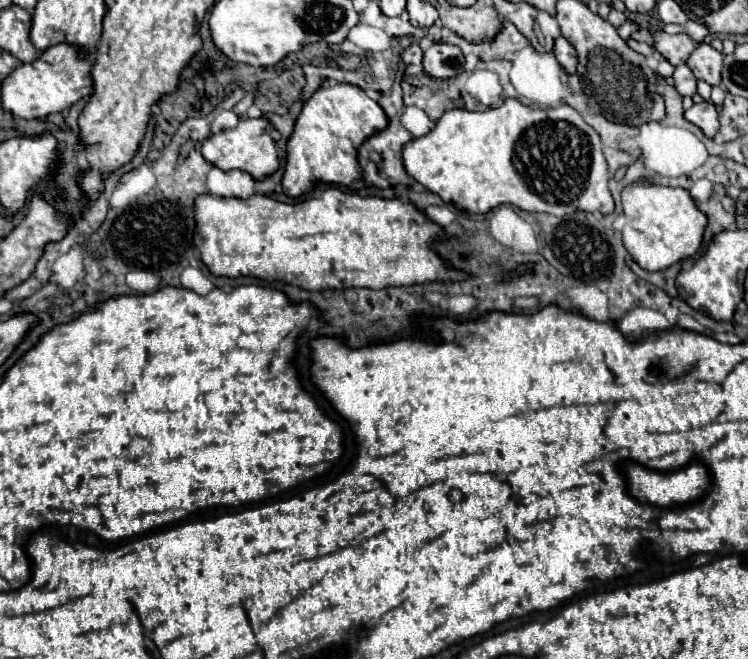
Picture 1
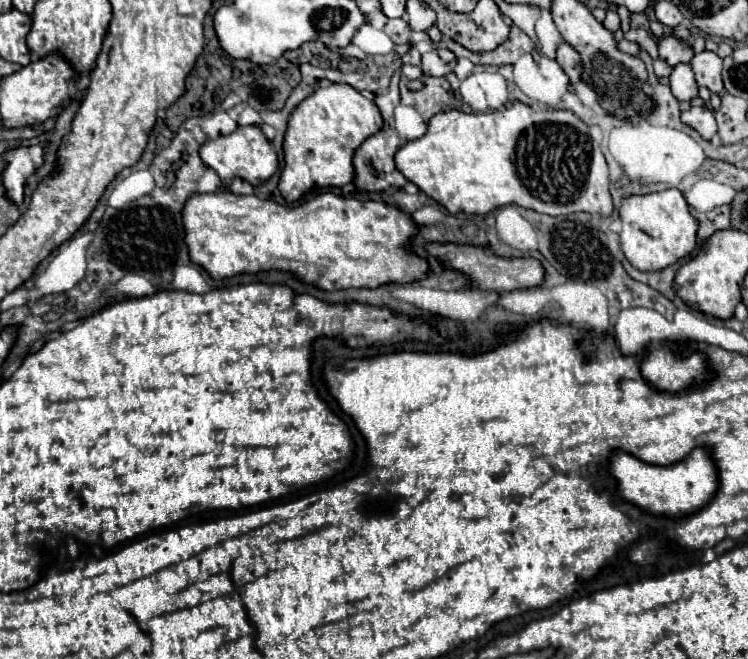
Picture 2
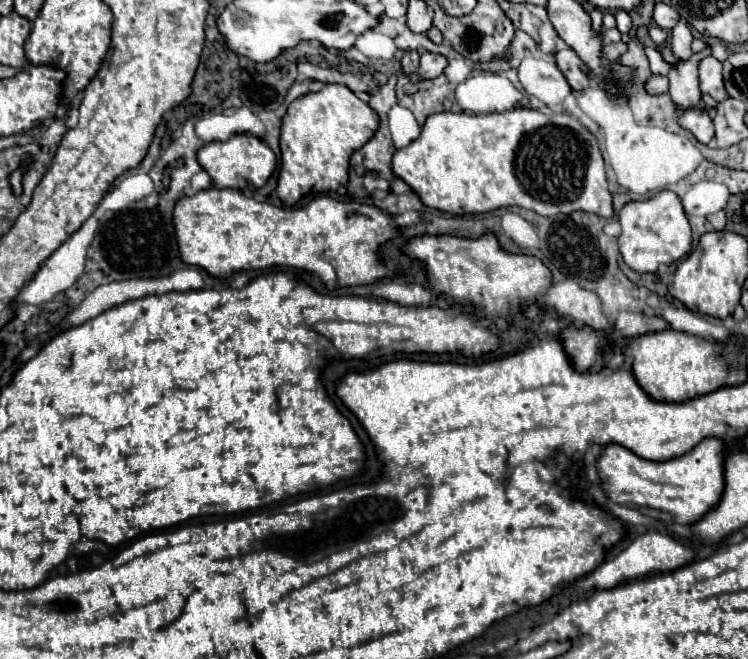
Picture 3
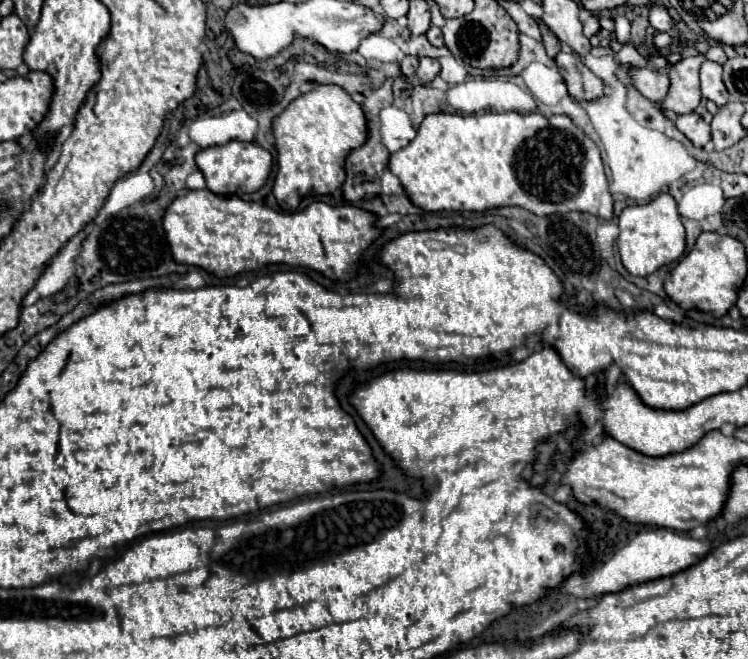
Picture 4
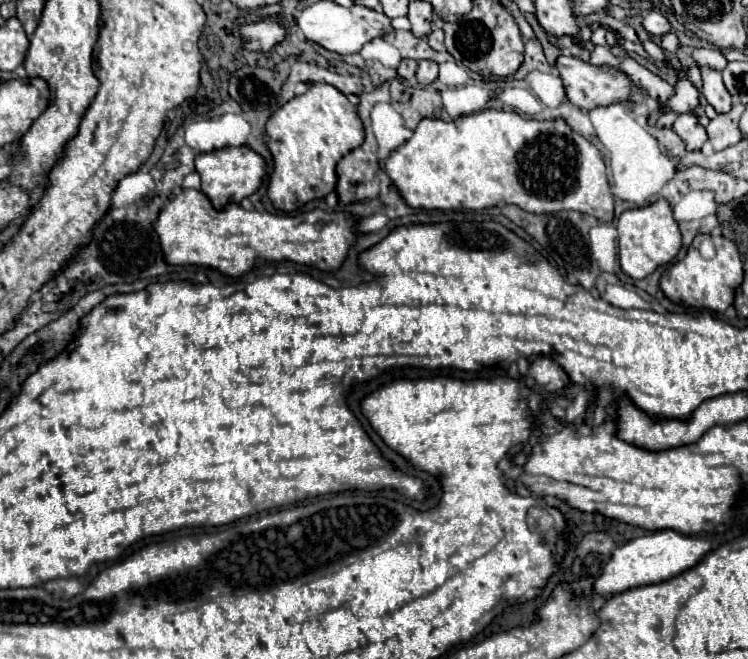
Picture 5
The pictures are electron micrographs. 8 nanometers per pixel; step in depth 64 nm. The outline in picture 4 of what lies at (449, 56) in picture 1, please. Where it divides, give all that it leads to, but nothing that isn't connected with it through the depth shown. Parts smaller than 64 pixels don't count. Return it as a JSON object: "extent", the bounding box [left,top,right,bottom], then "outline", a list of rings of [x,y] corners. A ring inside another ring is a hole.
{"extent":[416,56,440,84],"outline":[[[428,56],[420,58],[420,66],[418,66],[418,70],[416,70],[416,76],[418,76],[418,80],[420,80],[422,84],[434,80],[434,78],[438,76],[438,72],[440,72],[440,62],[438,62],[438,60],[432,60],[432,58],[428,58]]]}

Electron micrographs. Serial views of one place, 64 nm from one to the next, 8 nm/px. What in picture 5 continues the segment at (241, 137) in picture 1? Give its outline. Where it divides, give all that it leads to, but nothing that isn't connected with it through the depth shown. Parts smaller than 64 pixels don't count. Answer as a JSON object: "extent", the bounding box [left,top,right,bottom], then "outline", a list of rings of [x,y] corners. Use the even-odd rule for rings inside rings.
{"extent":[196,146,266,208],"outline":[[[230,146],[212,152],[202,152],[196,156],[196,172],[202,178],[202,192],[212,200],[216,208],[224,208],[230,202],[240,202],[242,198],[254,194],[266,174],[266,160],[248,146]]]}

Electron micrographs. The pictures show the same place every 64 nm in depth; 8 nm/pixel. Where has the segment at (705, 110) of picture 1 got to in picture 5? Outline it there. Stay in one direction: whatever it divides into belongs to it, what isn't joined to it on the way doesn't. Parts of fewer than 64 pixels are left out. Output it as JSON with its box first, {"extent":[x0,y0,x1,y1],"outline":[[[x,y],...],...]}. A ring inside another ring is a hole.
{"extent":[672,112,708,150],"outline":[[[692,112],[678,114],[672,128],[686,142],[688,150],[700,150],[702,144],[708,140],[708,134],[704,132],[704,126],[698,122],[698,118]]]}

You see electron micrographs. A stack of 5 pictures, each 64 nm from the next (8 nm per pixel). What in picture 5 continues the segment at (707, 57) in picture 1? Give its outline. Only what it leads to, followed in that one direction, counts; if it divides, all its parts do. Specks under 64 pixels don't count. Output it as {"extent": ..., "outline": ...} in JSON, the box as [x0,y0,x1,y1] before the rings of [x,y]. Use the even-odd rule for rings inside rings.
{"extent":[700,66,732,112],"outline":[[[702,66],[700,72],[702,72],[702,96],[708,100],[708,104],[716,108],[716,112],[728,112],[732,102],[728,90],[724,88],[722,72],[708,66]]]}

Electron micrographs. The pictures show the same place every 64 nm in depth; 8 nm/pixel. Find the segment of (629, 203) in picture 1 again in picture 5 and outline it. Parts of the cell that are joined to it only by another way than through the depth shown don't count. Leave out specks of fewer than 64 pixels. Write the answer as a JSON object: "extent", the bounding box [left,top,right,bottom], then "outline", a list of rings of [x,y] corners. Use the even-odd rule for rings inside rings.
{"extent":[618,198,682,278],"outline":[[[658,198],[654,204],[644,208],[632,208],[618,218],[618,256],[622,270],[634,278],[646,278],[658,266],[670,264],[682,248],[682,234],[676,218],[672,216],[672,206],[666,198]]]}

